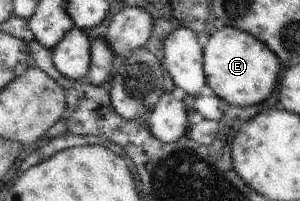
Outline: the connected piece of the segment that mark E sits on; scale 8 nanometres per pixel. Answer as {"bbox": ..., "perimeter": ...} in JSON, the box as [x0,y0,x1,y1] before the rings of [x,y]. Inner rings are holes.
{"bbox":[203,25,284,108],"perimeter":[[[225,25],[211,34],[203,48],[203,64],[206,84],[230,107],[247,108],[262,104],[271,96],[284,73],[277,56],[259,38]]]}

